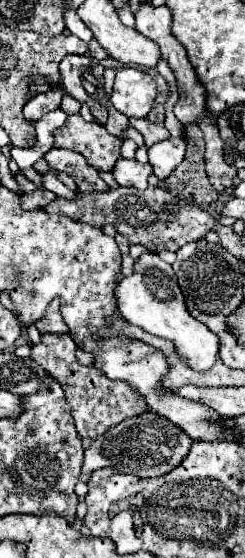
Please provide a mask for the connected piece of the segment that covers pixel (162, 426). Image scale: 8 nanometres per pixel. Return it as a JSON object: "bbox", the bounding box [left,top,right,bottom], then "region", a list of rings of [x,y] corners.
{"bbox":[82,413,192,479],"region":[[[144,413],[138,417],[130,417],[124,423],[112,427],[108,433],[94,439],[94,443],[84,451],[84,465],[82,465],[82,477],[88,479],[88,475],[102,467],[112,467],[122,473],[134,473],[140,477],[150,475],[166,475],[172,471],[180,461],[188,455],[192,445],[192,439],[180,431],[174,423],[168,419],[156,415],[156,413]]]}

